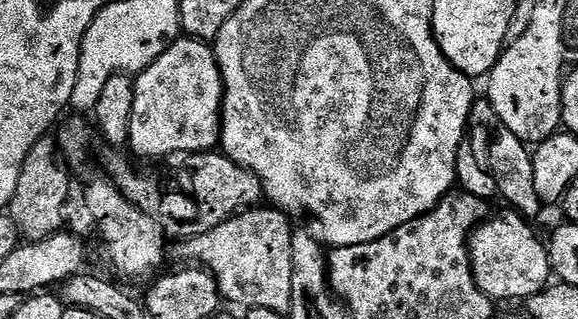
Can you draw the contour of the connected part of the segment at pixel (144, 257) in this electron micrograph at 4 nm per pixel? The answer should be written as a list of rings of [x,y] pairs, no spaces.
[[[103,178],[92,179],[85,185],[84,203],[88,206],[89,217],[96,222],[96,227],[100,230],[100,239],[104,242],[108,263],[121,275],[119,276],[121,280],[148,278],[151,280],[161,270],[159,267],[164,263],[165,228],[156,220],[151,219],[146,212],[134,206],[116,188],[111,178]]]

